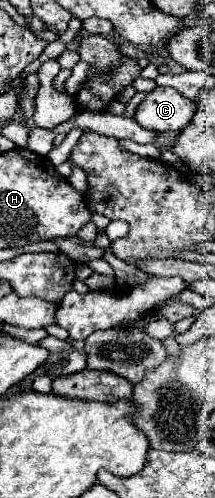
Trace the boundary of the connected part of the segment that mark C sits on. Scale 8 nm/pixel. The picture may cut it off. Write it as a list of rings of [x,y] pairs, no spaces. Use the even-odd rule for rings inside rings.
[[[156,87],[138,105],[134,119],[148,131],[182,131],[196,113],[196,103],[182,97],[176,89]]]

